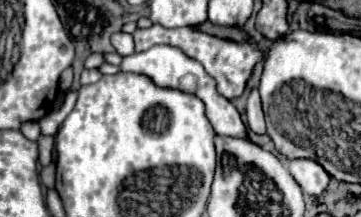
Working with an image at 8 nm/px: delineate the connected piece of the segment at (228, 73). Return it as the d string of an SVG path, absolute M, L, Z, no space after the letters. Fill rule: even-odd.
M152 25L148 29L136 29L134 31L134 43L136 51L146 51L154 45L174 45L186 53L186 57L196 59L198 63L204 65L206 73L216 81L216 89L222 97L232 99L240 97L246 89L246 83L254 71L254 65L264 57L254 45L250 43L236 43L228 39L218 39L206 33L196 31L194 27L178 27L178 29L166 29L162 25Z

